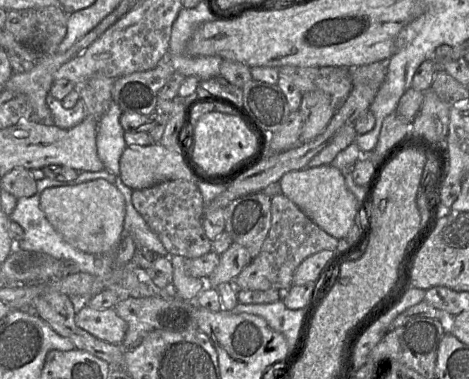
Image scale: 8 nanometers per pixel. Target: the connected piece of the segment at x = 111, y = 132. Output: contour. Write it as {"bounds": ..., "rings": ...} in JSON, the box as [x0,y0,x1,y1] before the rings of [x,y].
{"bounds":[96,100,127,176],"rings":[[[112,100],[109,110],[97,125],[96,148],[106,171],[119,176],[120,157],[127,147],[120,124],[121,108]]]}

